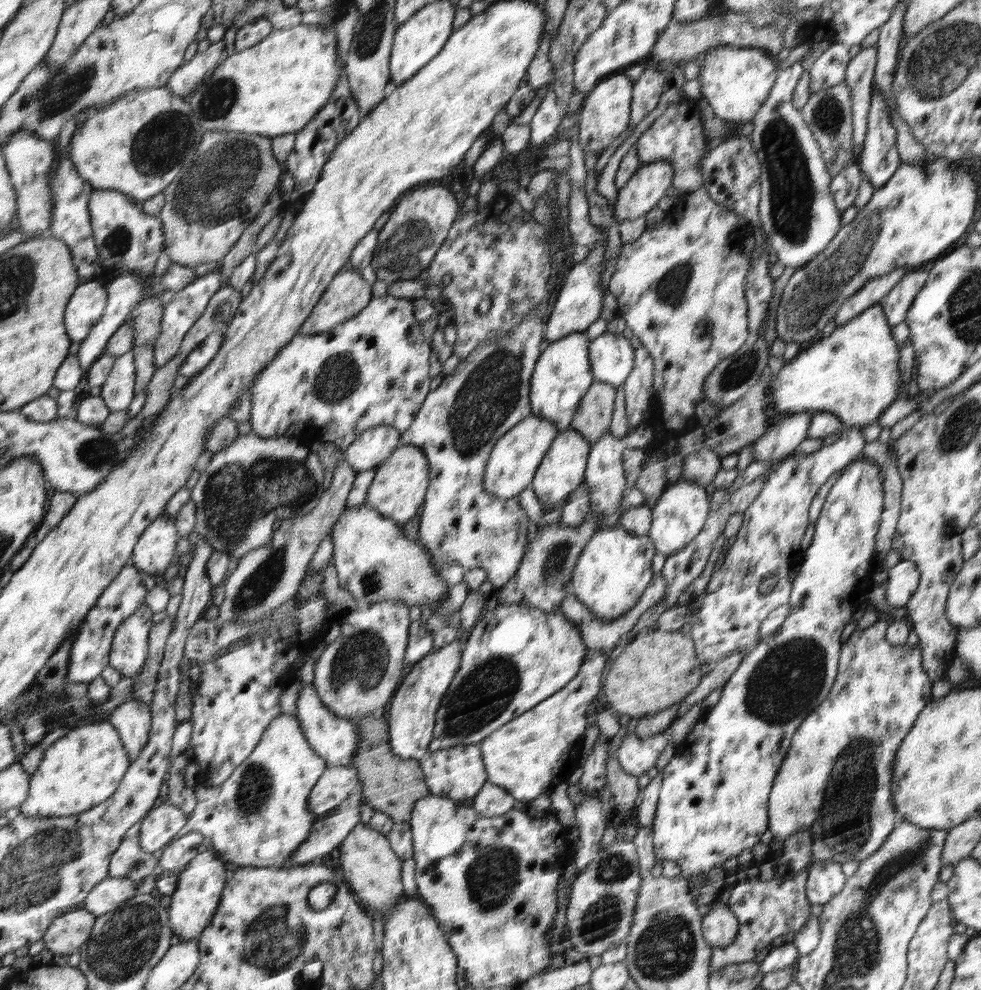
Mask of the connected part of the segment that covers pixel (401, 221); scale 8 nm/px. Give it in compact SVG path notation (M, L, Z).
M425 184L416 187L407 194L398 206L394 207L387 223L379 230L377 245L371 260L371 266L378 279L386 283L416 279L416 276L428 268L434 256L440 251L449 236L452 222L457 220L458 201L456 196L440 184Z

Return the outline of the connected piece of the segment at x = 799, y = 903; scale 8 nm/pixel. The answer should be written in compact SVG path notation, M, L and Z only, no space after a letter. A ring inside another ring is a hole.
M804 868L794 876L782 878L774 870L771 878L740 880L730 890L727 905L740 920L741 928L732 945L713 949L711 972L727 964L754 961L756 954L762 952L764 946L768 946L774 938L784 936L788 932L798 933L802 927L806 926L806 922L812 917L812 904L805 893L808 873L809 869Z

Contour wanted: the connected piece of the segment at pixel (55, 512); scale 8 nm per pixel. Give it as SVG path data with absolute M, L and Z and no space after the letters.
M56 491L51 500L50 512L46 514L46 520L42 525L42 530L30 538L30 546L23 550L28 556L32 556L38 545L70 514L70 511L78 504L78 494L75 492Z

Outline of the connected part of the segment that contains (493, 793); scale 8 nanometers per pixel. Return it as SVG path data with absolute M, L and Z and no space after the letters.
M487 781L474 797L472 809L478 810L486 818L490 818L509 813L516 805L518 805L516 798L504 788Z

